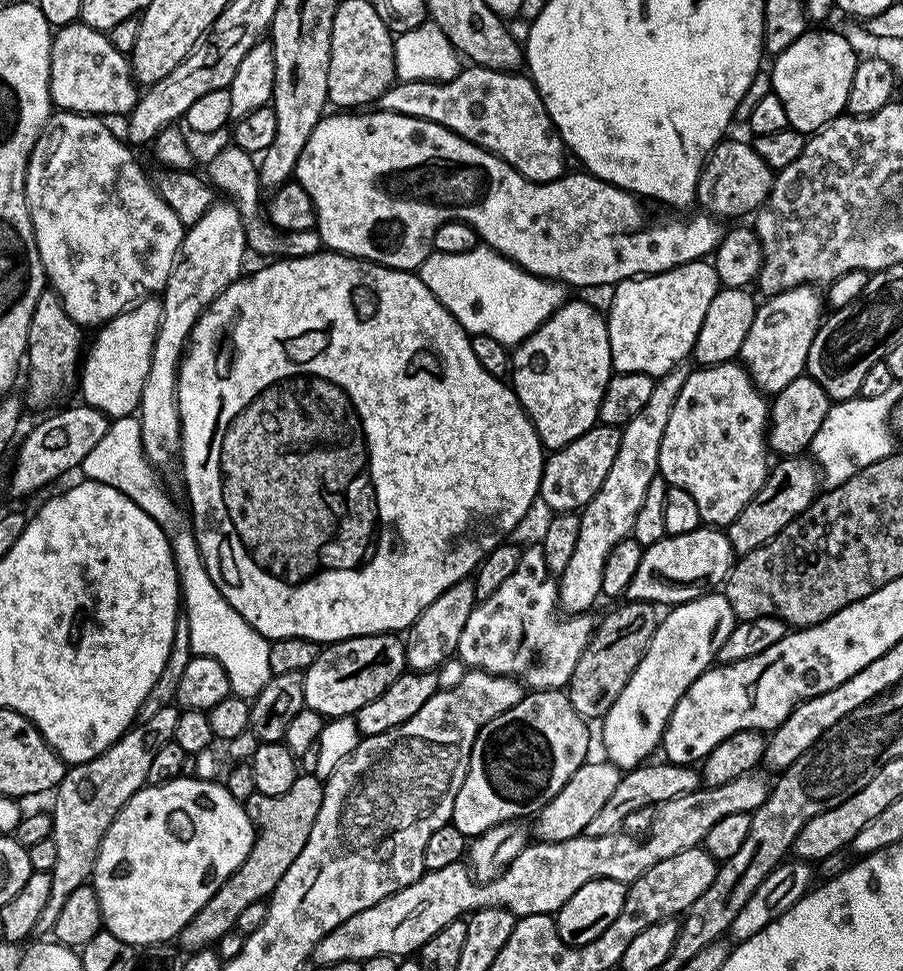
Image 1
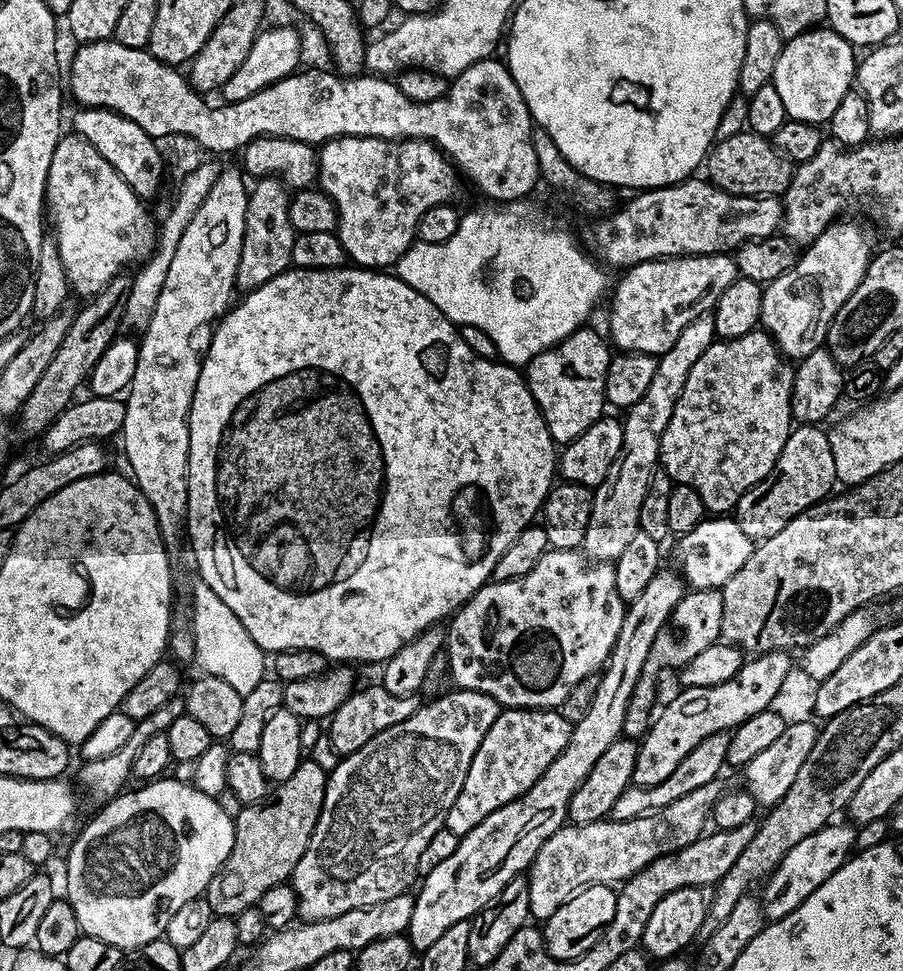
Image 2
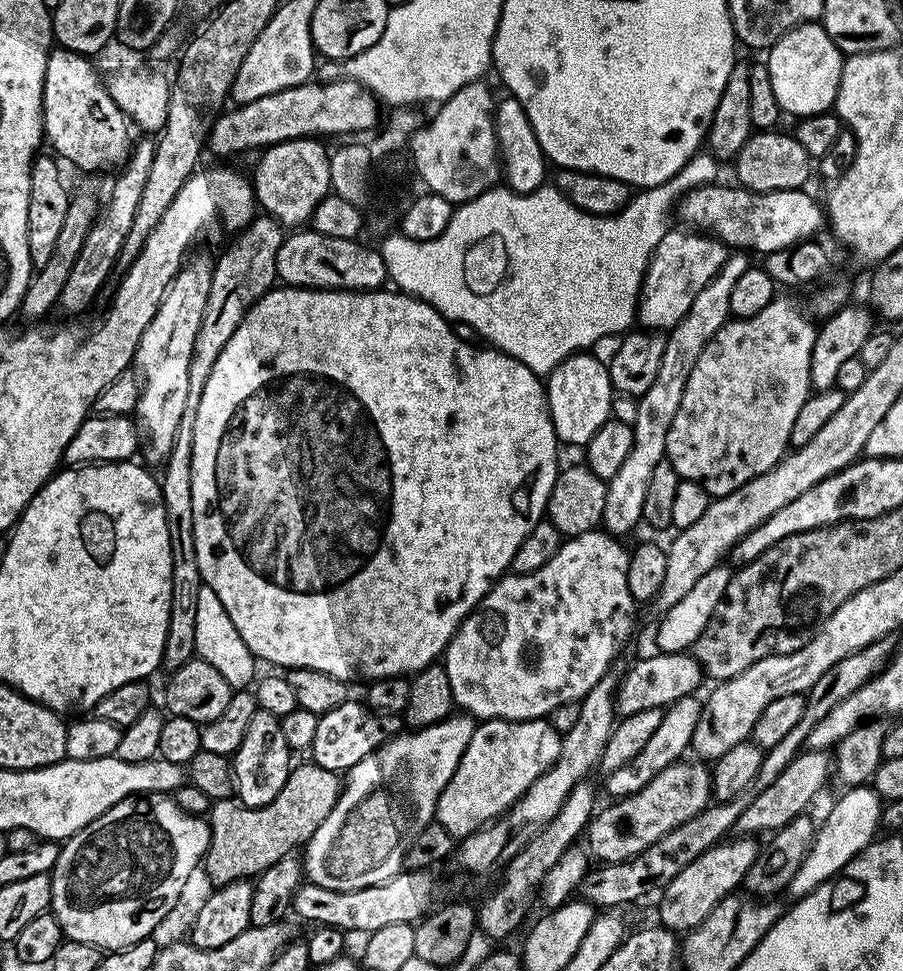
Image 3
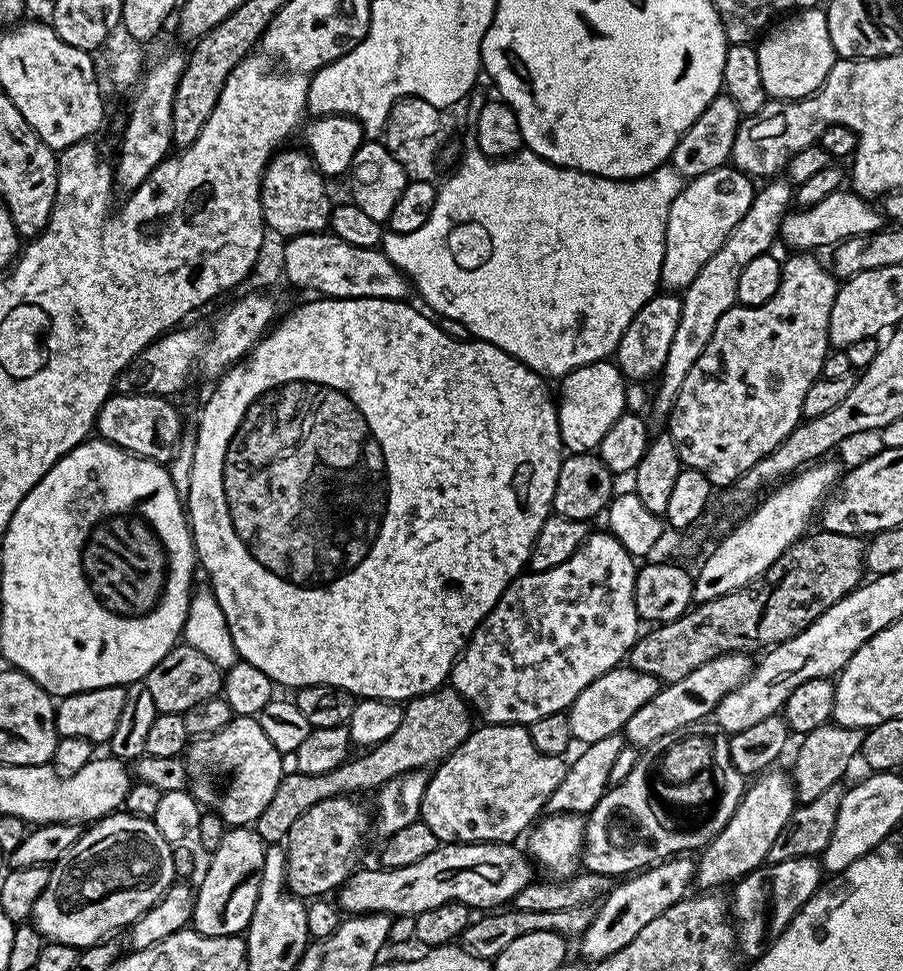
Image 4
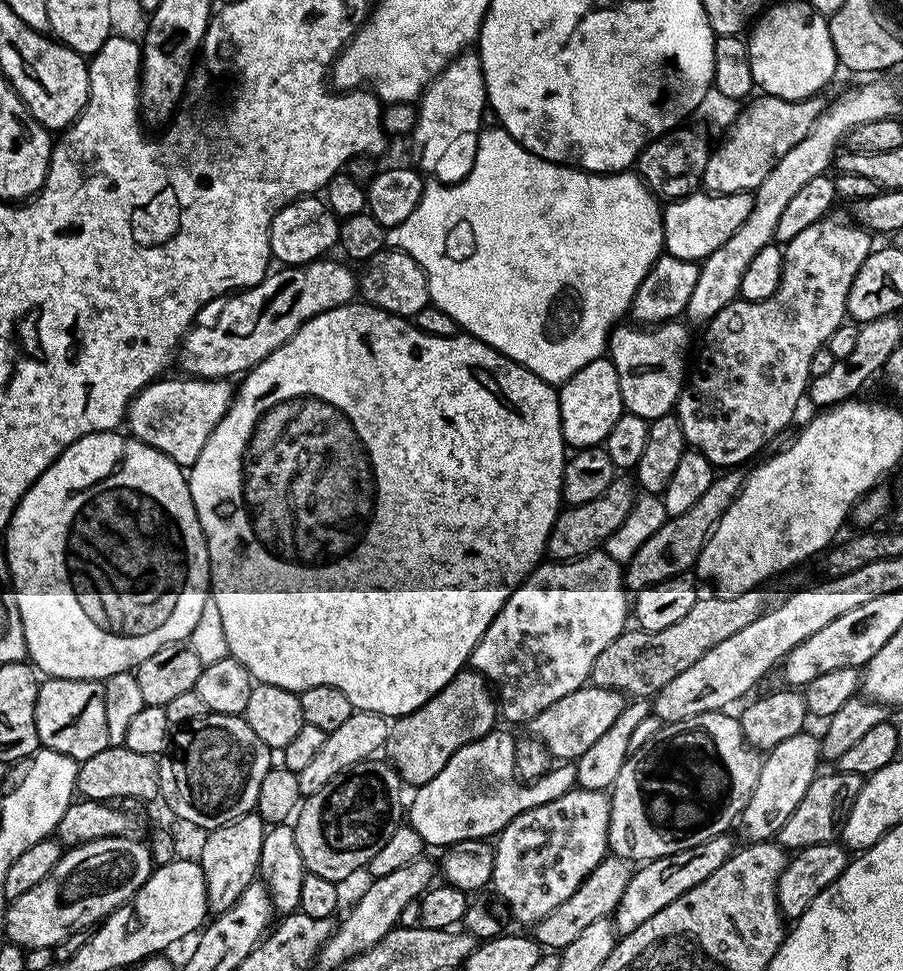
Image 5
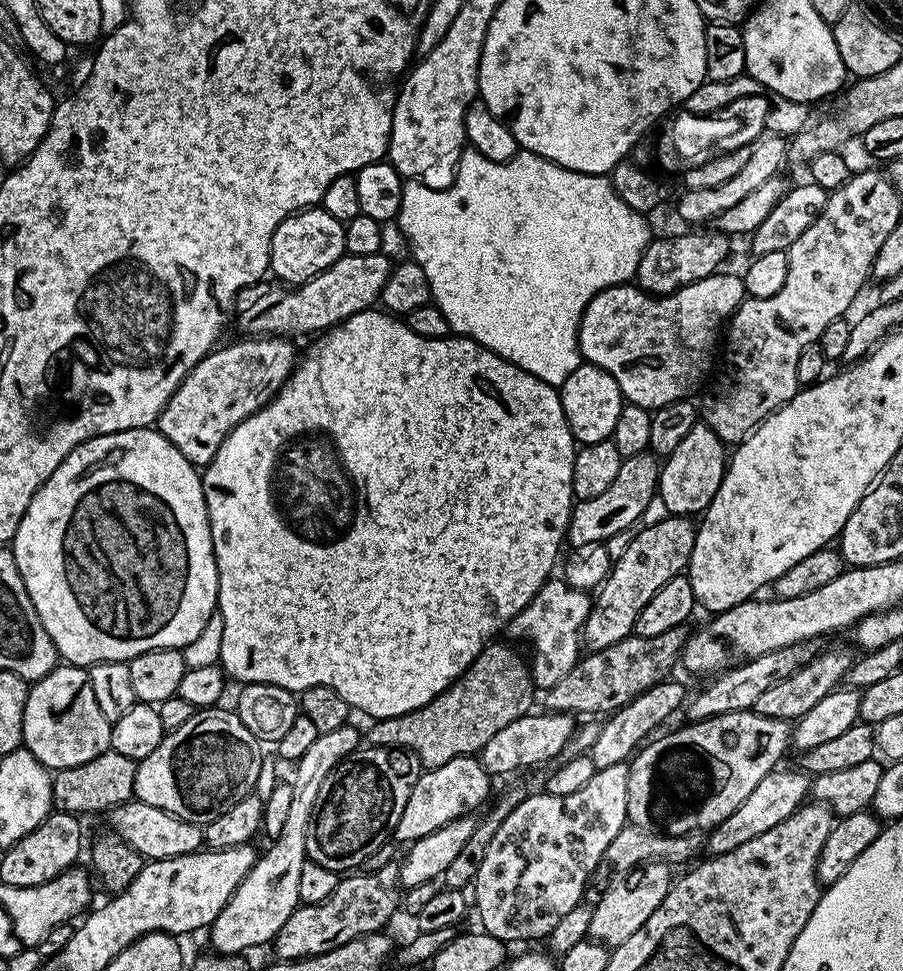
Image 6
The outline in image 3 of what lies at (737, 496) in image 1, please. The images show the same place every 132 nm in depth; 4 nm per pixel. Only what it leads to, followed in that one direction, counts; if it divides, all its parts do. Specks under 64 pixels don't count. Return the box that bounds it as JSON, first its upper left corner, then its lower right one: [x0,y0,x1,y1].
[665,298,817,497]

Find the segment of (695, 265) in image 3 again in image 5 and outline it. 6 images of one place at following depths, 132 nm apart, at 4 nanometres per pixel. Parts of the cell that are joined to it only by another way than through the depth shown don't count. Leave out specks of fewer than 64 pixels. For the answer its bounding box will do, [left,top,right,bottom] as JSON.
[663,190,754,262]

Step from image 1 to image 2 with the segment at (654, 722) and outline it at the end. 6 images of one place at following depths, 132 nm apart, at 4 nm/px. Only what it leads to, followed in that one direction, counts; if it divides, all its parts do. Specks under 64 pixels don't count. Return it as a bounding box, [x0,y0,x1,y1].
[623,588,722,738]

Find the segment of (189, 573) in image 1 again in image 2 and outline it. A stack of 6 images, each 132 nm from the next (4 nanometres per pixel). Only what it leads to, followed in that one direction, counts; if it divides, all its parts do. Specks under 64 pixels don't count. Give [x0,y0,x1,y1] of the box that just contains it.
[190,582,266,696]

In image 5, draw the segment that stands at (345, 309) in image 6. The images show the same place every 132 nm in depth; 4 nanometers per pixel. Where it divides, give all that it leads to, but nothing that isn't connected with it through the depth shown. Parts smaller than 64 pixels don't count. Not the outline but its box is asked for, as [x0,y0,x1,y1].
[178,258,358,380]

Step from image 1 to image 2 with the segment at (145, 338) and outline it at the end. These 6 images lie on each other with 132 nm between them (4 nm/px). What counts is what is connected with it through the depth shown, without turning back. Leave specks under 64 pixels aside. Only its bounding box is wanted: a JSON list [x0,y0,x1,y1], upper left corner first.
[123,160,223,330]

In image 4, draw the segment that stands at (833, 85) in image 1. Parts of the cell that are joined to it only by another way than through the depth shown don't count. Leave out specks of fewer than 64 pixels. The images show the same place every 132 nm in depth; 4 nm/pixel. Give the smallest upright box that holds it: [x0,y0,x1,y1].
[755,6,838,100]

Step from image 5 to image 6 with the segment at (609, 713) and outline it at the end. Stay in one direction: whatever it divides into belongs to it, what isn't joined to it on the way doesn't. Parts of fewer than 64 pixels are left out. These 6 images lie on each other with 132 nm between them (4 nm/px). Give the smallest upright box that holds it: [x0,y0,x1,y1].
[480,712,576,775]

